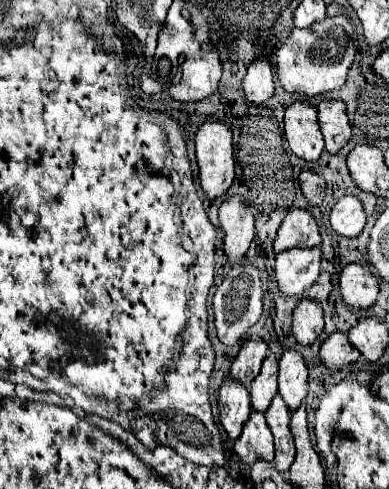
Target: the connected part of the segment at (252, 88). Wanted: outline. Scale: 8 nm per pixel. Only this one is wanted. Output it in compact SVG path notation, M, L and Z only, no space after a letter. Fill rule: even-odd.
M268 60L250 64L248 74L242 80L242 92L250 104L262 104L274 94L274 74Z

